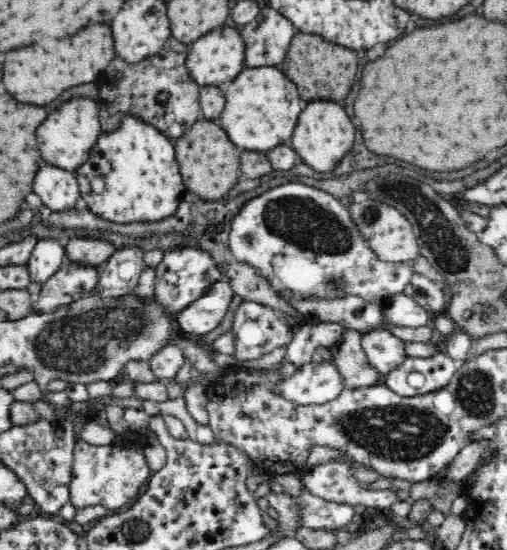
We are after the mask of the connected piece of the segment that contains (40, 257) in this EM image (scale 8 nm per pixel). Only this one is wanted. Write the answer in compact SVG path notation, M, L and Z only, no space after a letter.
M55 238L41 239L34 246L30 259L26 262L29 267L30 280L44 283L51 278L67 258L65 247Z

